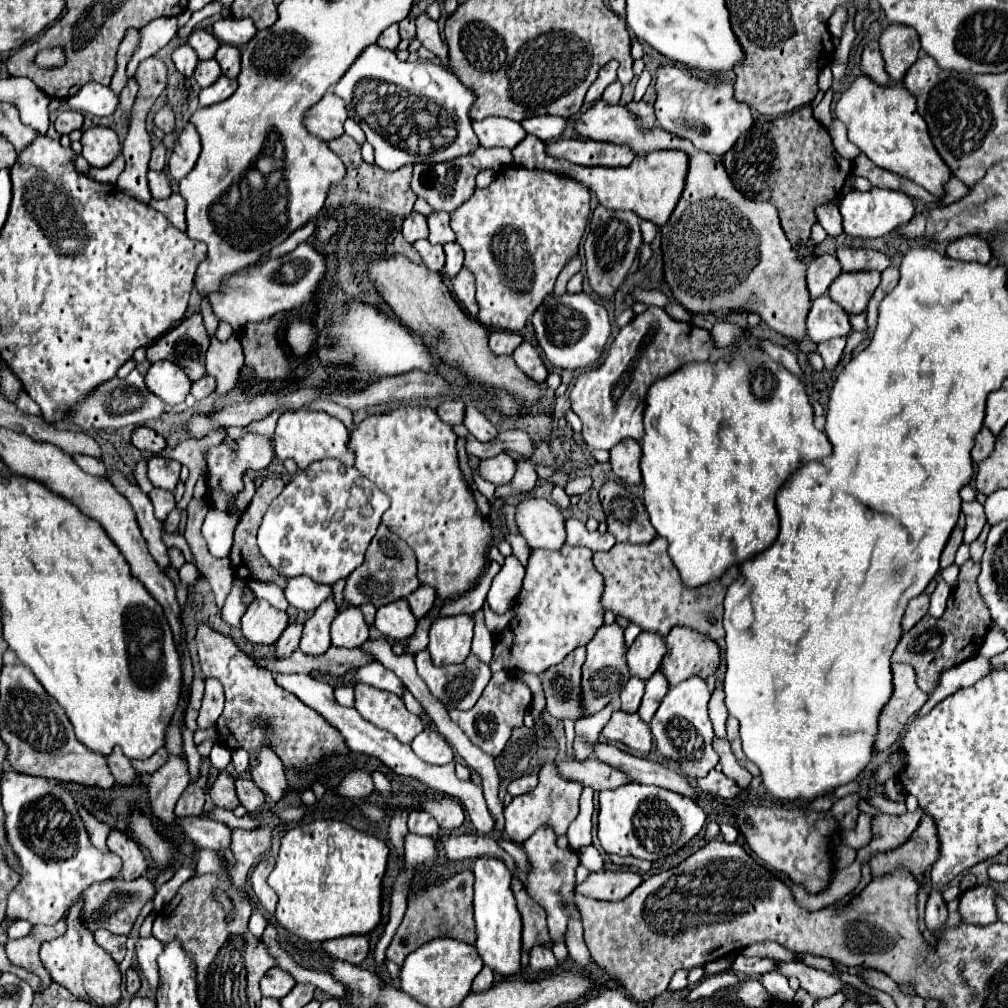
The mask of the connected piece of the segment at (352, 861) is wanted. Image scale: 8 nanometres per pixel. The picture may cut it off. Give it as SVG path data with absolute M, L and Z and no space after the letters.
M317 819L289 829L281 839L275 869L269 875L269 885L279 895L277 921L305 941L327 941L335 937L369 933L381 919L381 879L387 867L389 849L375 835L357 831L339 819Z

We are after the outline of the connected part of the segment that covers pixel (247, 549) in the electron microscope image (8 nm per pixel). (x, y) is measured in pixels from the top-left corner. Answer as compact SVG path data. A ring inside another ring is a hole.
M267 477L259 487L257 487L257 493L255 493L255 497L253 497L253 501L249 503L249 507L241 513L241 517L239 517L239 523L237 523L237 527L235 527L235 537L233 537L233 547L231 547L231 555L229 555L229 559L231 559L231 567L233 567L233 573L235 573L235 577L237 579L241 579L241 581L271 581L271 583L277 583L281 589L287 585L287 579L283 577L283 575L279 575L279 571L275 571L273 567L269 567L269 563L263 559L263 555L259 553L259 547L257 547L257 543L255 543L255 535L257 535L257 529L259 529L259 525L261 525L261 517L263 517L263 513L267 511L267 507L269 507L269 503L283 491L283 487L285 487L285 483L281 481L281 479L277 479L277 477Z

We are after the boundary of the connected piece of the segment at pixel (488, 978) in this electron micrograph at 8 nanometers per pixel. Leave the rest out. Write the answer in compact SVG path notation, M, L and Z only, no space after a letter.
M483 967L481 973L473 981L473 991L481 993L481 991L487 991L491 987L493 987L493 971L489 967Z

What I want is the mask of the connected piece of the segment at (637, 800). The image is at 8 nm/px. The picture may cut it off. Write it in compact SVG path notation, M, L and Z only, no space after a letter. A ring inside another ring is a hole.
M625 783L623 787L599 793L599 841L607 853L633 855L655 861L679 851L705 825L705 811L685 795L655 787Z

